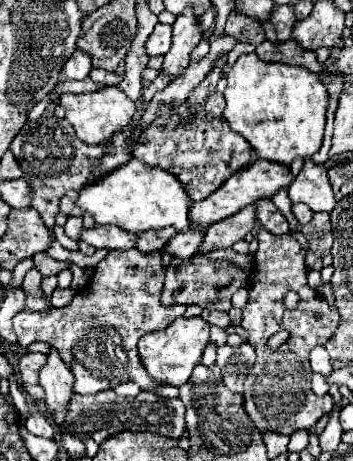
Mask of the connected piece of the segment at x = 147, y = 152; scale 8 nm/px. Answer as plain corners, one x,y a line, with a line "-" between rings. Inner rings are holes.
217,92
209,94
205,104
197,108
189,108
189,104
183,102
175,112
169,114
169,108
161,106
155,122
151,122
141,134
133,156
175,174
185,184
191,200
205,200
209,194
213,194
213,190
217,190
217,186
221,186
221,182
225,182
225,178
253,162
253,150
249,148
249,142
245,142
245,138
227,126
223,108
225,98

